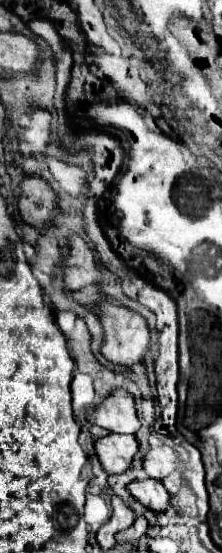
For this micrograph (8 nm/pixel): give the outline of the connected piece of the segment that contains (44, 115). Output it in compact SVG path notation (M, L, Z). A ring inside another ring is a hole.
M32 108L30 124L18 134L20 152L32 154L32 152L44 152L48 146L48 134L50 134L50 114L42 108Z

